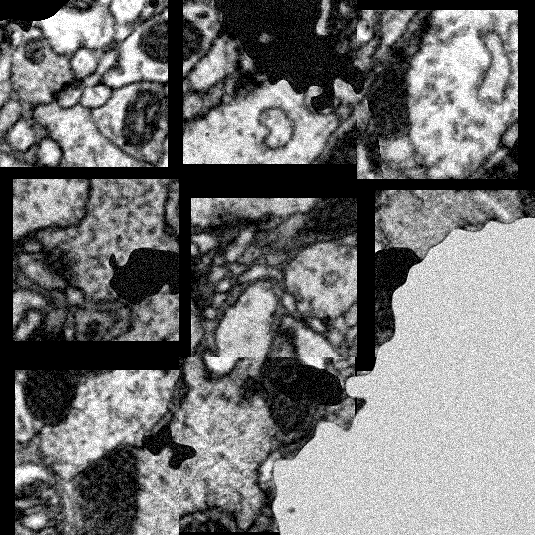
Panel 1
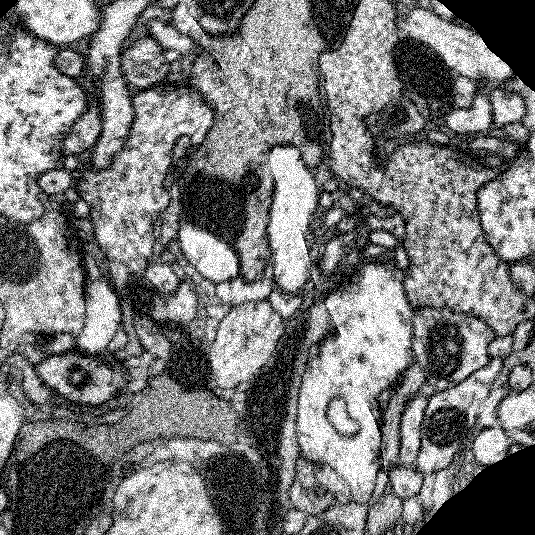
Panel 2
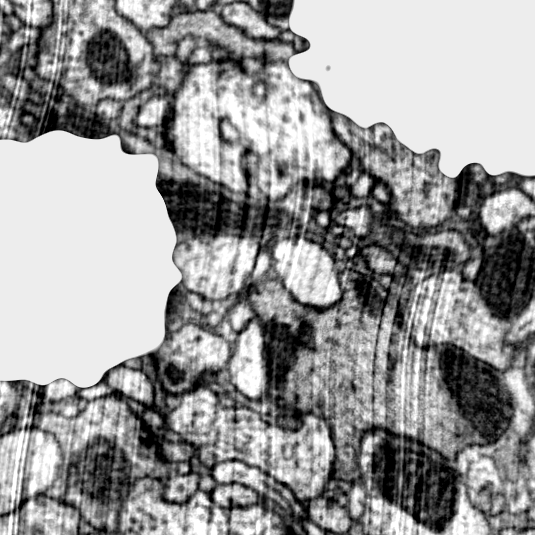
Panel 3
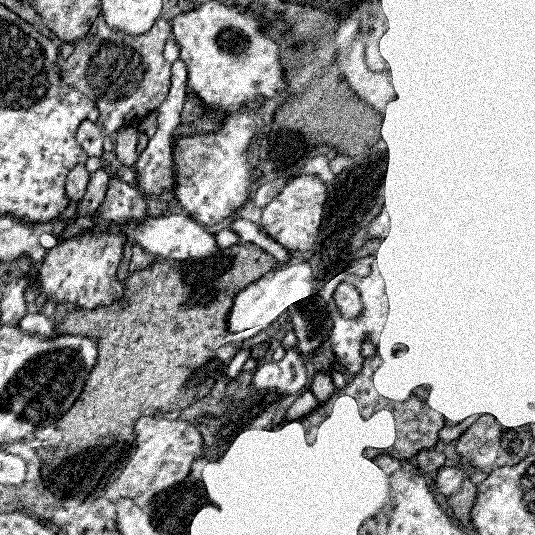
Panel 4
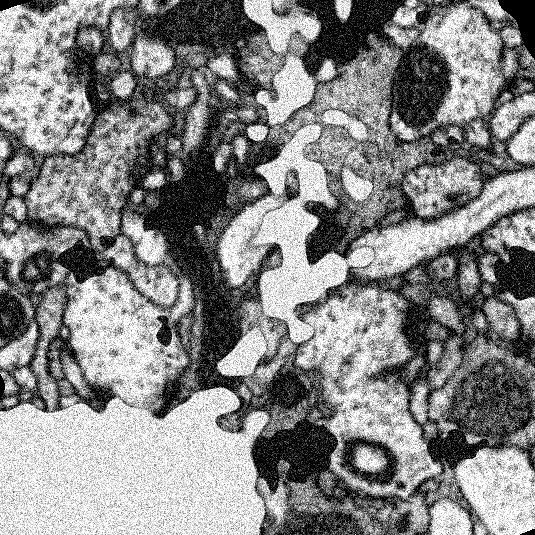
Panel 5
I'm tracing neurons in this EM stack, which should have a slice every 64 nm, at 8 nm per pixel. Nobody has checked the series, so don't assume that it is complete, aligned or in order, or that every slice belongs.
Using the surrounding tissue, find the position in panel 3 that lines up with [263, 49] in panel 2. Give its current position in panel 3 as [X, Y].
[386, 403]

